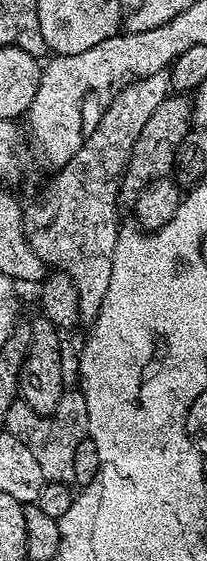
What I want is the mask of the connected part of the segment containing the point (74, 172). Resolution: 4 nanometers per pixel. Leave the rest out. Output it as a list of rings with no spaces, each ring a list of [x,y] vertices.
[[[165,74],[139,77],[133,83],[126,84],[115,94],[108,105],[104,117],[100,117],[100,125],[84,141],[80,153],[72,157],[57,172],[58,175],[46,187],[46,196],[27,206],[22,212],[22,231],[26,234],[26,245],[51,268],[63,271],[76,285],[78,294],[78,317],[83,324],[93,324],[100,313],[100,305],[104,303],[104,293],[108,291],[108,281],[112,279],[112,257],[120,246],[118,239],[118,207],[120,208],[120,184],[126,172],[126,161],[136,145],[136,137],[140,137],[140,129],[152,113],[171,94],[169,78]]]

